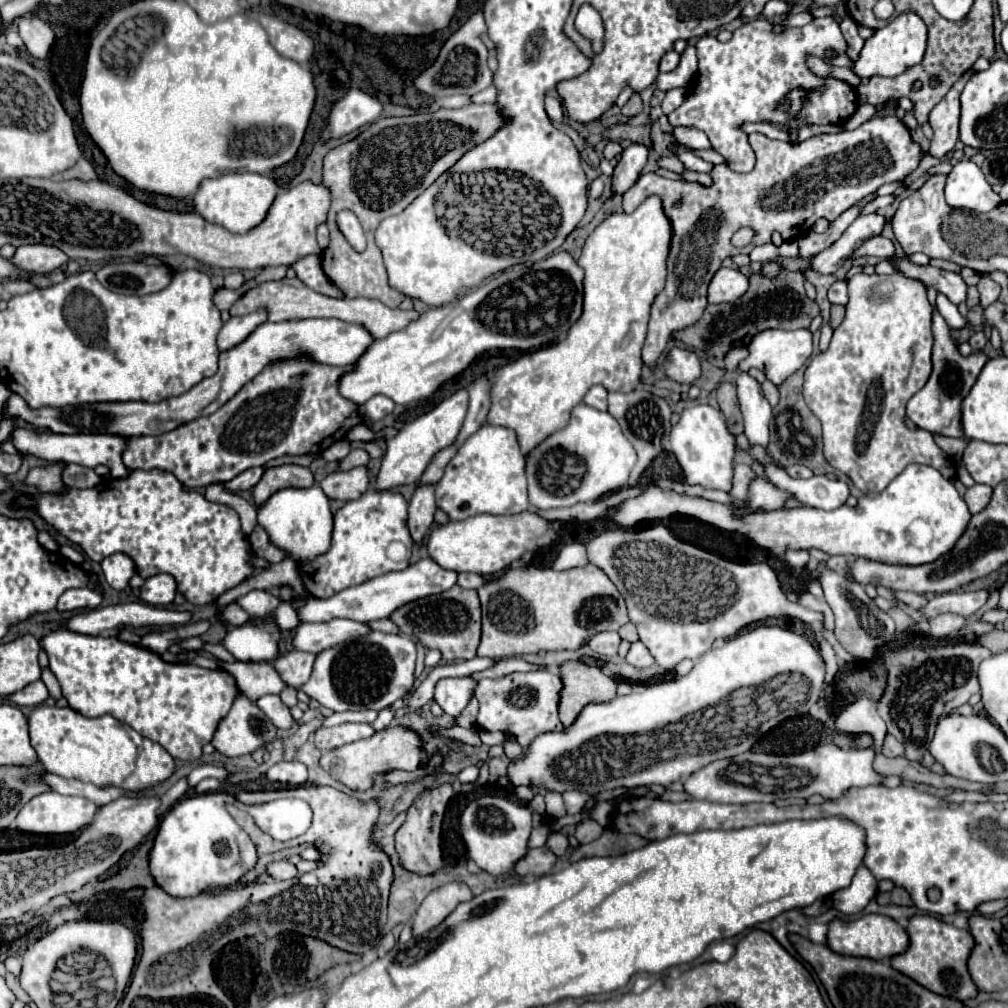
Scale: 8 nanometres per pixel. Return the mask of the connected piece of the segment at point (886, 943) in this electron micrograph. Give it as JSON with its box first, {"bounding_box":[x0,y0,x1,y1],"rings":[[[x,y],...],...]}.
{"bounding_box":[827,915,909,959],"rings":[[[863,915],[861,919],[855,921],[841,921],[833,919],[829,923],[829,933],[827,933],[827,945],[831,951],[839,955],[851,955],[851,957],[869,957],[869,959],[891,959],[895,955],[901,955],[909,949],[909,935],[907,931],[897,925],[891,917],[885,915]]]}

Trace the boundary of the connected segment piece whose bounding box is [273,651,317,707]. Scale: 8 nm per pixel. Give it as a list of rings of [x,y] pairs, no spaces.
[[[291,651],[291,653],[287,653],[287,655],[281,655],[277,661],[273,661],[273,667],[279,671],[279,675],[283,677],[283,681],[289,685],[285,691],[281,691],[281,699],[283,699],[289,707],[297,705],[295,689],[301,687],[303,683],[307,683],[307,679],[311,677],[315,659],[317,659],[315,653]]]

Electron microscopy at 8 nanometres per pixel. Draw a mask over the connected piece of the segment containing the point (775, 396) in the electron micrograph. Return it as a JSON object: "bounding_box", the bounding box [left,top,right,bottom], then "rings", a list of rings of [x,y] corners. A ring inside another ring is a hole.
{"bounding_box":[761,381,779,407],"rings":[[[765,381],[761,387],[763,387],[763,395],[765,395],[765,399],[769,401],[769,405],[775,407],[777,401],[779,401],[779,391],[777,391],[777,387],[775,387],[771,381]]]}

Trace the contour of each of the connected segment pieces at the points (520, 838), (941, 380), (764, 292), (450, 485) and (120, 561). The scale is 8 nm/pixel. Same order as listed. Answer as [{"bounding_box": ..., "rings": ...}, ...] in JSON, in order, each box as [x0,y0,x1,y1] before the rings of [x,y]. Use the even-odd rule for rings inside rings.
[{"bounding_box":[461,795,531,877],"rings":[[[485,795],[471,801],[461,815],[461,837],[467,847],[467,855],[493,877],[503,877],[515,871],[515,865],[529,851],[531,835],[531,811],[525,805],[517,805],[505,797]]]},{"bounding_box":[907,311,987,441],"rings":[[[933,311],[933,337],[935,337],[933,373],[931,373],[927,385],[917,395],[913,395],[911,401],[907,403],[907,417],[917,427],[927,429],[931,433],[969,441],[965,437],[963,425],[961,425],[961,405],[963,405],[963,399],[969,395],[971,387],[975,385],[975,379],[977,379],[981,367],[985,365],[987,357],[983,353],[973,353],[969,357],[961,357],[957,345],[949,337],[949,325],[939,315],[939,311]]]},{"bounding_box":[673,271,819,359],"rings":[[[783,271],[775,279],[751,275],[751,285],[741,299],[735,303],[709,305],[695,325],[675,331],[673,339],[685,343],[691,349],[703,351],[709,357],[723,359],[727,351],[735,347],[747,347],[751,339],[765,329],[807,329],[811,319],[819,315],[819,307],[805,295],[803,283],[805,277],[801,271]]]},{"bounding_box":[435,427,529,521],"rings":[[[481,427],[471,435],[457,451],[457,455],[447,465],[447,471],[439,485],[435,487],[437,507],[447,513],[451,521],[463,521],[471,515],[493,513],[493,515],[511,515],[529,509],[527,501],[527,479],[525,479],[525,459],[517,445],[517,435],[505,427]]]},{"bounding_box":[101,553,135,591],"rings":[[[115,553],[115,555],[109,555],[107,559],[103,559],[101,569],[103,569],[103,575],[105,575],[107,583],[117,591],[125,589],[131,575],[135,573],[133,561],[123,553]]]}]

